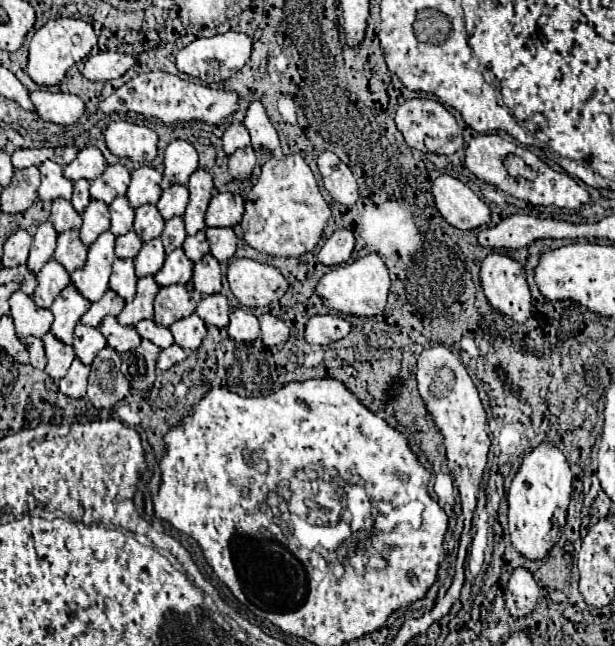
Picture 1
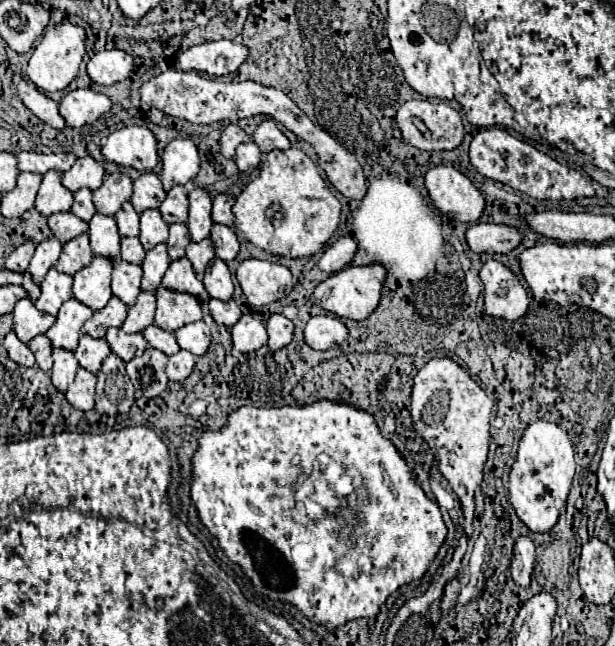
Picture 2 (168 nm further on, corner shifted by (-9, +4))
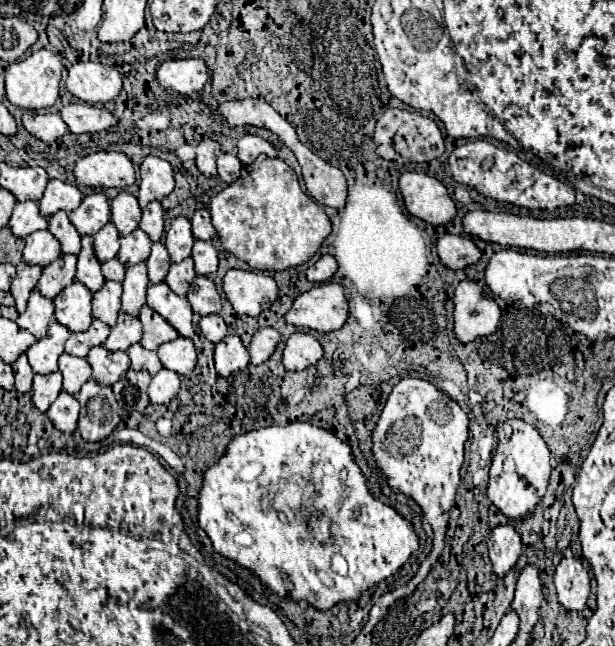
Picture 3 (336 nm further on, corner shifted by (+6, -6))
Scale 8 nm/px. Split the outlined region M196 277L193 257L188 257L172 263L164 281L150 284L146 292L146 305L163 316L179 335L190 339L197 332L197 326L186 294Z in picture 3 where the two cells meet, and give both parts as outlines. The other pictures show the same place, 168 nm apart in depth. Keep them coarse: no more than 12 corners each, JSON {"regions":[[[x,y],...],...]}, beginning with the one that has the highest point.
{"regions":[[[193,257],[171,264],[164,282],[186,297],[197,274]],[[164,281],[148,286],[146,305],[179,335],[197,332],[191,304]]]}

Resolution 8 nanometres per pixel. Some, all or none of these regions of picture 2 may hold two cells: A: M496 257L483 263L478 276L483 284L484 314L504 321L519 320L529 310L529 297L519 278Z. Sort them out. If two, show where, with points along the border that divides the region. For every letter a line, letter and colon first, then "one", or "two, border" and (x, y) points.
A: one

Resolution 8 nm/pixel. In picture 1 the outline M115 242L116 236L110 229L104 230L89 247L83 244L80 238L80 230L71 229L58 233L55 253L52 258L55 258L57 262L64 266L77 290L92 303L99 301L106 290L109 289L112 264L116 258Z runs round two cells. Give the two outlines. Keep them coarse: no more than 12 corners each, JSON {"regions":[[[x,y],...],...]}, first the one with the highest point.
{"regions":[[[80,230],[58,233],[52,258],[72,274],[87,261]],[[110,229],[88,247],[71,282],[95,303],[109,289],[116,236]]]}

